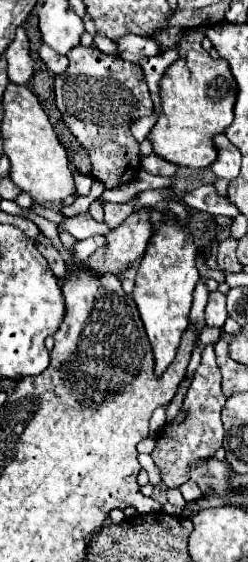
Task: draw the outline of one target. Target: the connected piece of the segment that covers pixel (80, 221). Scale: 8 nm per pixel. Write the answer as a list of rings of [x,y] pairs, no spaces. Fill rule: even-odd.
[[[89,213],[69,217],[59,227],[67,229],[75,239],[85,239],[85,237],[91,237],[91,235],[97,235],[97,233],[101,233],[101,235],[109,233],[109,227],[105,223],[97,223]]]

